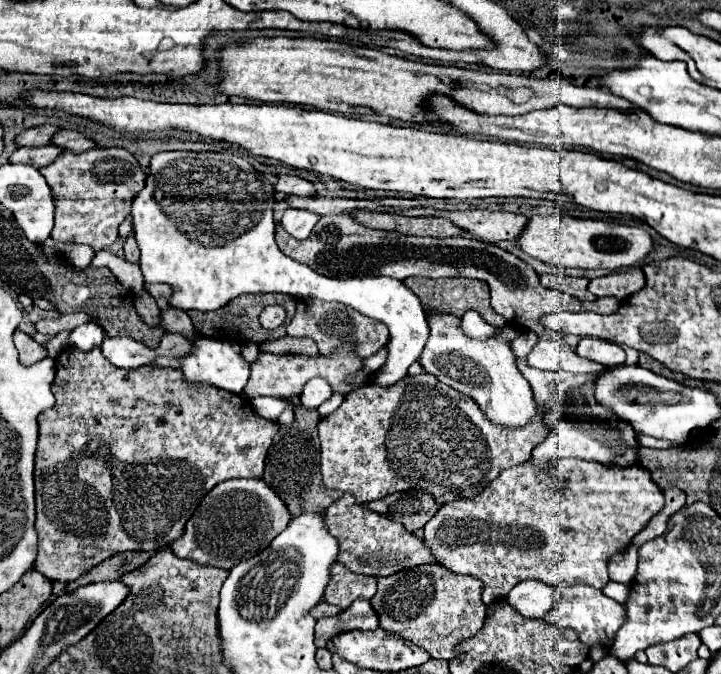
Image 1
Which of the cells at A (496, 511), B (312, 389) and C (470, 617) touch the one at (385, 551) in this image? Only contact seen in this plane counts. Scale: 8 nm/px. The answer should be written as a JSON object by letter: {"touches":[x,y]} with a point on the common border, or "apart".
{"A":{"touches":[430,550]},"B":"apart","C":{"touches":[406,568]}}

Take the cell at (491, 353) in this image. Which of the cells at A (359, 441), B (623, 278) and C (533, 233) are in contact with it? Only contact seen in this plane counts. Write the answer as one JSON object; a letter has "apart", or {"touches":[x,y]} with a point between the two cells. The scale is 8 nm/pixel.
{"A":{"touches":[480,408]},"B":"apart","C":"apart"}

